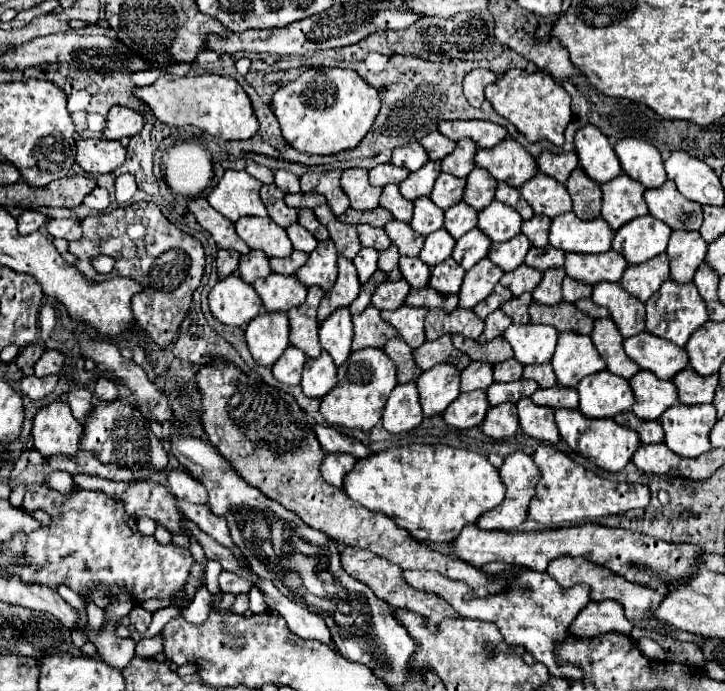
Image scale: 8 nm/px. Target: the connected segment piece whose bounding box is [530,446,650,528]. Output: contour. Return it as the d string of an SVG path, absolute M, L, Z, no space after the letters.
M538 446L534 454L534 462L542 474L536 496L530 502L530 518L544 528L558 528L566 524L574 524L586 518L622 514L634 508L646 508L650 502L650 490L644 484L626 484L626 482L610 482L606 478L596 476L586 470L564 452L554 446Z

